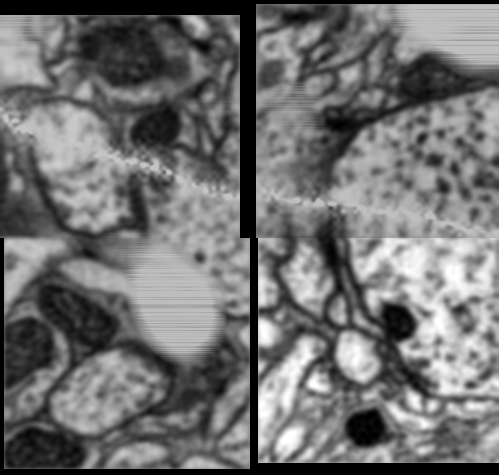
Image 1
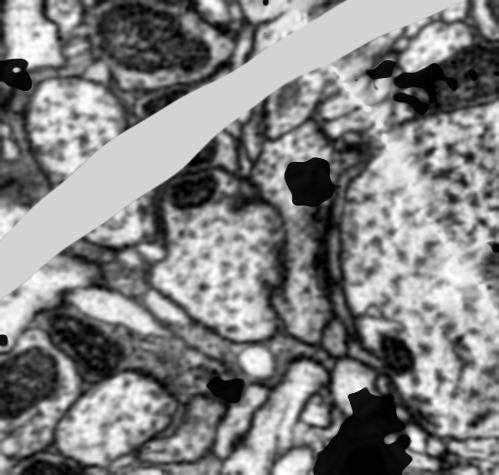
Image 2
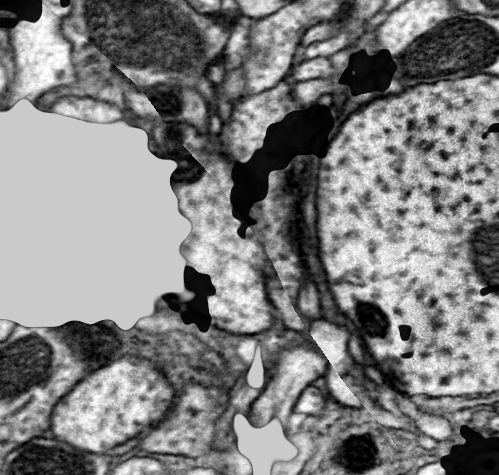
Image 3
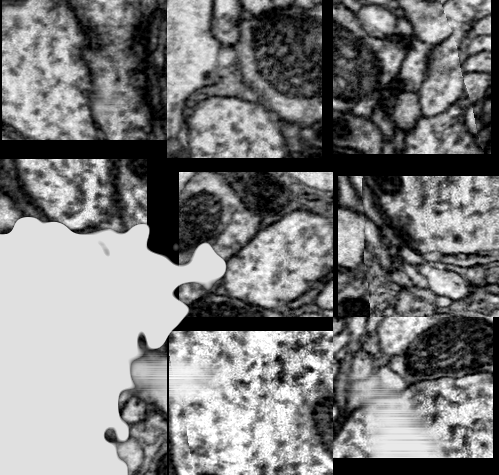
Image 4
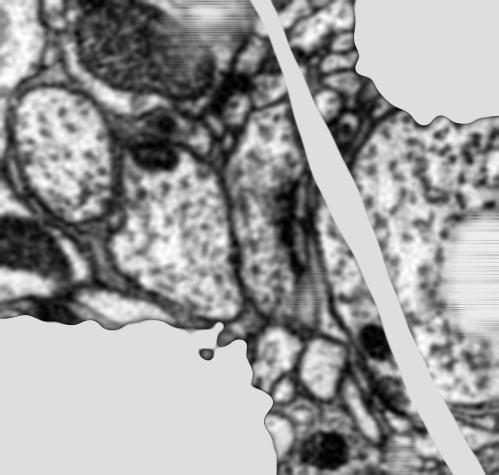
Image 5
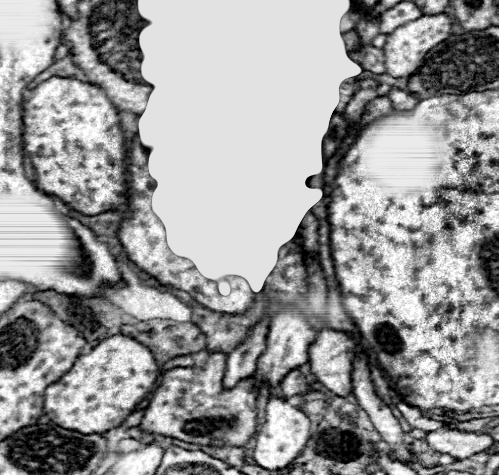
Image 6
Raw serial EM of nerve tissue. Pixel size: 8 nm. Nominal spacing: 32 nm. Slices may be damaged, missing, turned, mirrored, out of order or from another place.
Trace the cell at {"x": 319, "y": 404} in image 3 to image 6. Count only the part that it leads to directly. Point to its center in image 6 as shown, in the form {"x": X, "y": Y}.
{"x": 295, "y": 383}

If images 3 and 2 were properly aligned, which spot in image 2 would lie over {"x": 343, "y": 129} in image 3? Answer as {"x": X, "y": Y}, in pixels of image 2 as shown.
{"x": 370, "y": 166}

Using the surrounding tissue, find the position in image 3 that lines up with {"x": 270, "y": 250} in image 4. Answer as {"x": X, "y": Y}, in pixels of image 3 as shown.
{"x": 99, "y": 393}

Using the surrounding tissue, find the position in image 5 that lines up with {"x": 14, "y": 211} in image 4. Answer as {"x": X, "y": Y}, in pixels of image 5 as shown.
{"x": 15, "y": 205}

